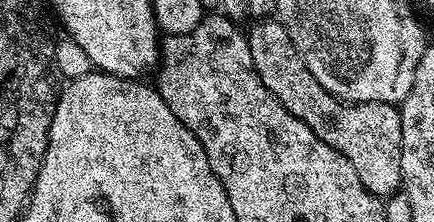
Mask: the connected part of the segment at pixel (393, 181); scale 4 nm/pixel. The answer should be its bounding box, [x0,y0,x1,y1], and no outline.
[247,21,404,197]

